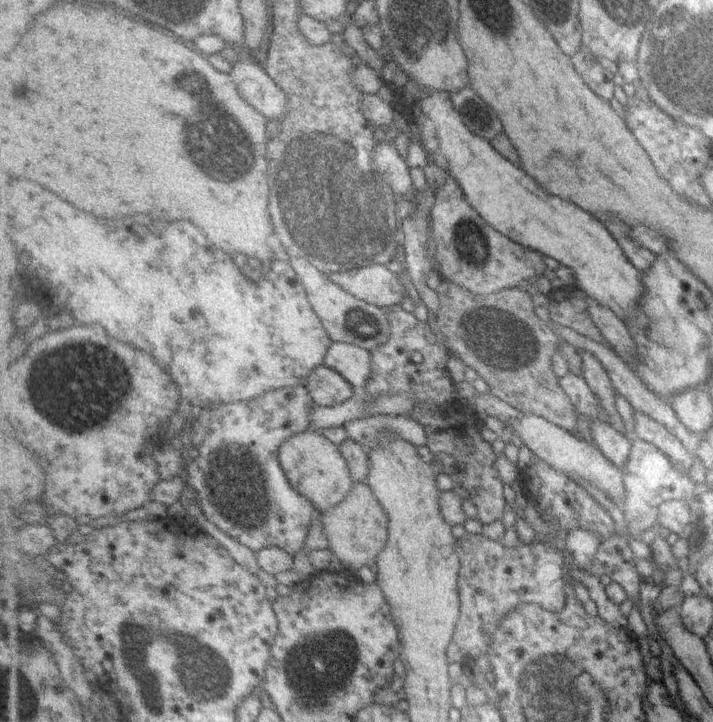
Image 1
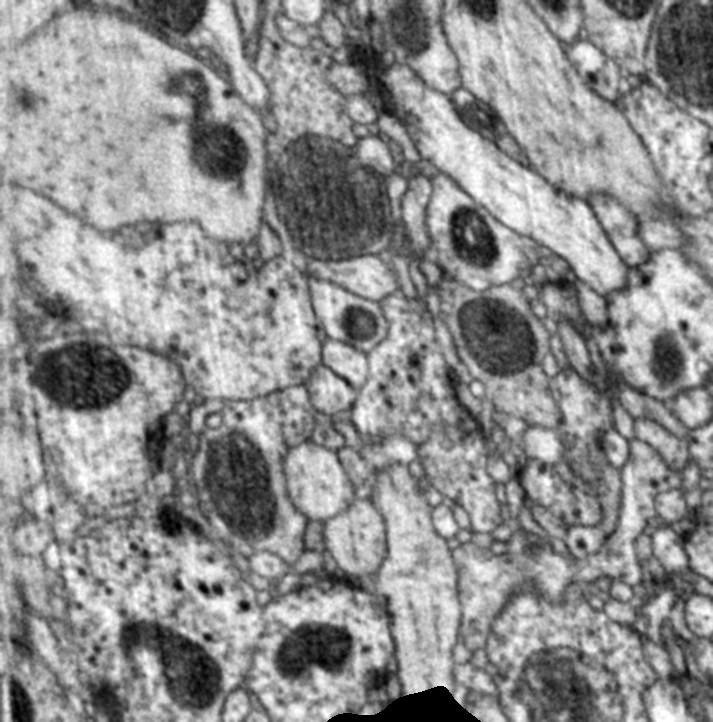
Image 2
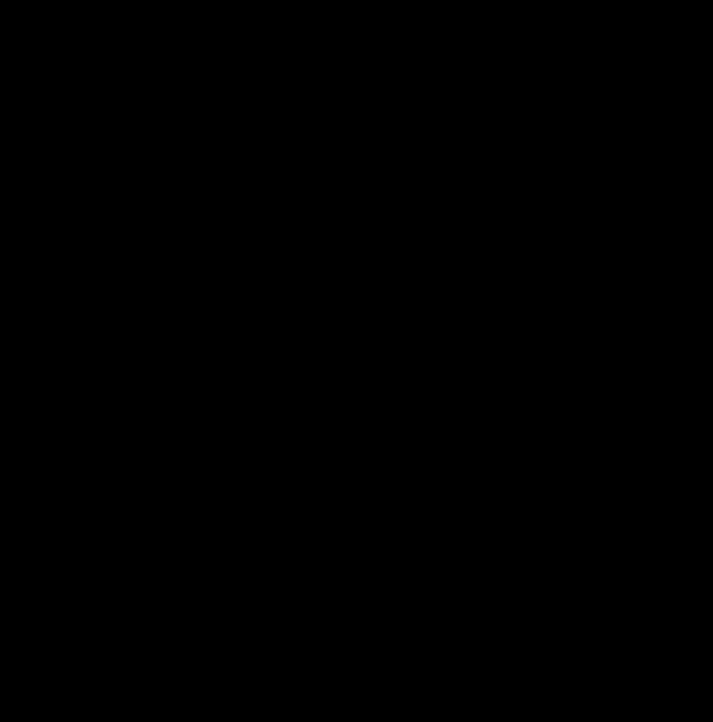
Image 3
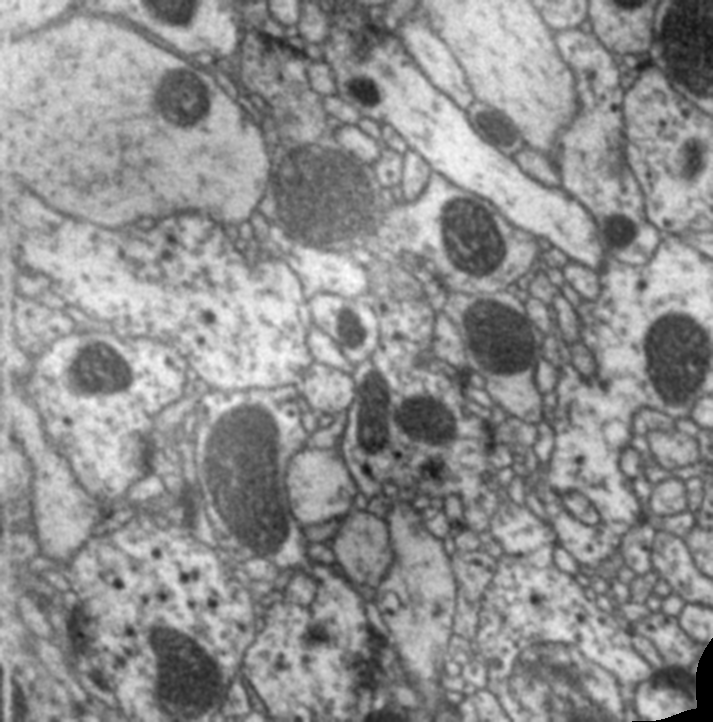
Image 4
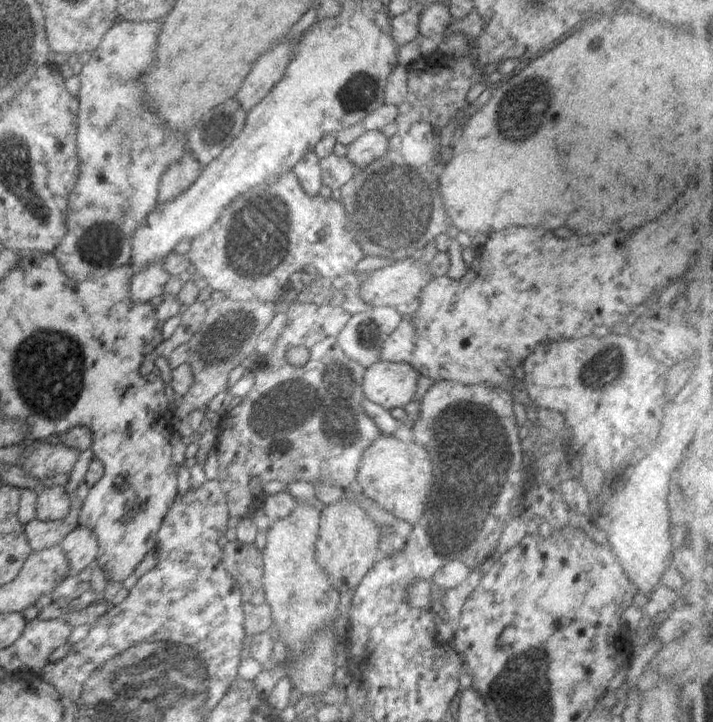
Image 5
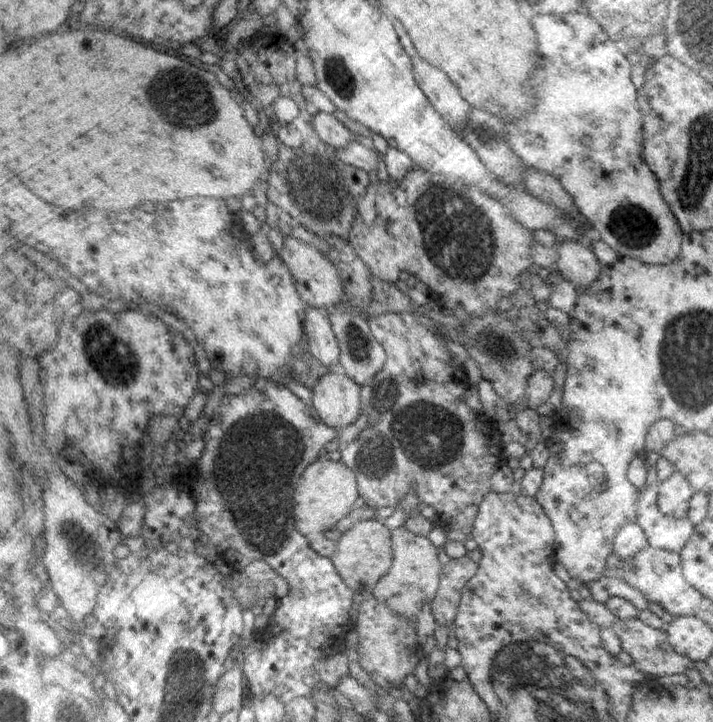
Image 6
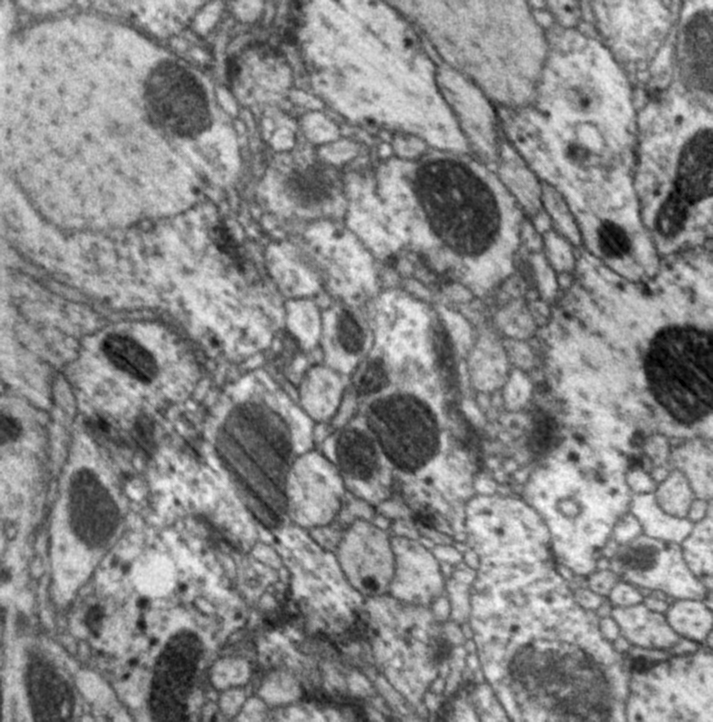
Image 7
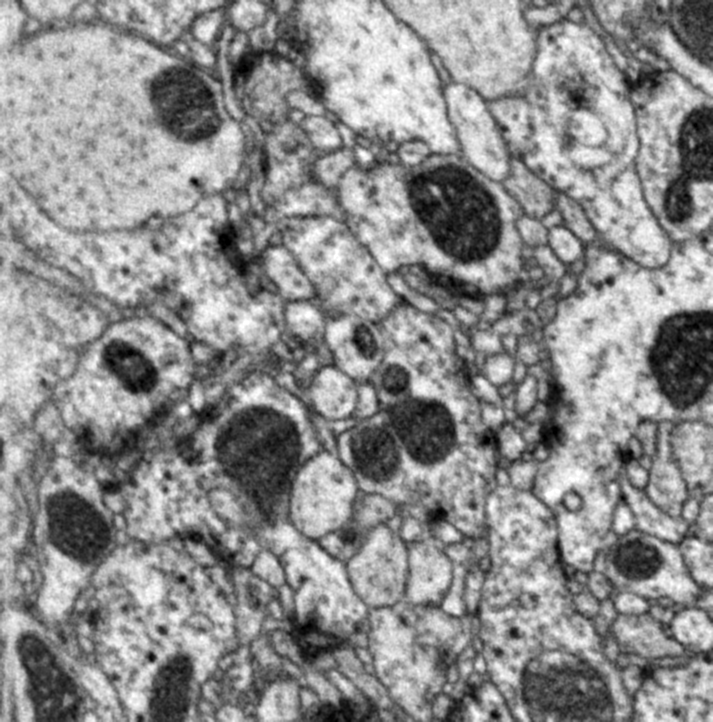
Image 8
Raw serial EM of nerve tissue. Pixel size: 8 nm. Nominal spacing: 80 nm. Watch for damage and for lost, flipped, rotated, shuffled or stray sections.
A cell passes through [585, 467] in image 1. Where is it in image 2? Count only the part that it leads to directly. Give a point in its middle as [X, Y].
[541, 444]

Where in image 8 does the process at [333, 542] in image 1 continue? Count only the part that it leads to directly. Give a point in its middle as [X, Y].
[378, 572]

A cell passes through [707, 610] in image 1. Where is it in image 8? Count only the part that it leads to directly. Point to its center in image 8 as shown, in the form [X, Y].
[691, 628]

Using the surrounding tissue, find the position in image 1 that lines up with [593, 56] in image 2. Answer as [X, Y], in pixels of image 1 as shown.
[590, 59]

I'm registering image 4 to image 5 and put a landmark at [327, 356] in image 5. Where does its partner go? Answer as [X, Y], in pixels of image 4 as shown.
[389, 361]

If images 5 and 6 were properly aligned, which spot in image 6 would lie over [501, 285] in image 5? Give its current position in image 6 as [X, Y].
[215, 259]

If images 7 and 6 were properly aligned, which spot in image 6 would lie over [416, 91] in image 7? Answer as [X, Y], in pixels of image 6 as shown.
[402, 96]

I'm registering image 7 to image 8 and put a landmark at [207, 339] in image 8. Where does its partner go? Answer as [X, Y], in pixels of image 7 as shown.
[209, 338]

